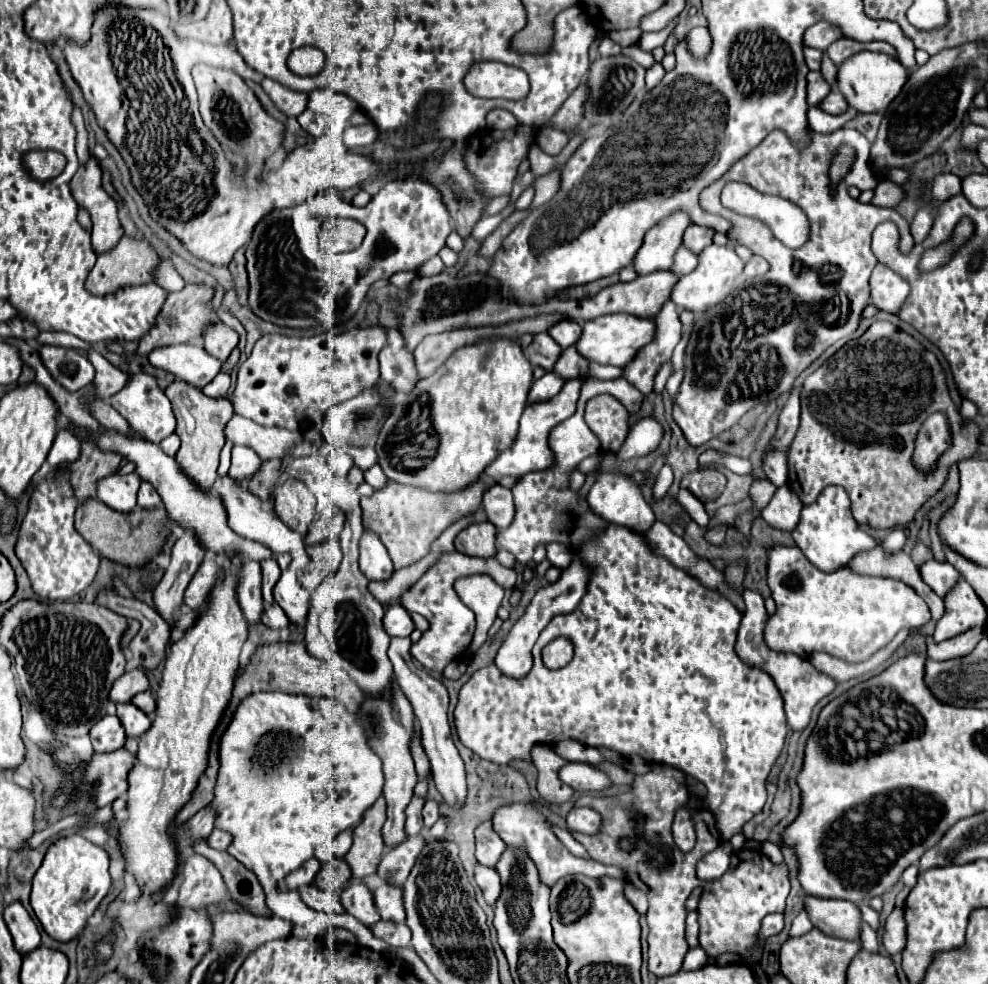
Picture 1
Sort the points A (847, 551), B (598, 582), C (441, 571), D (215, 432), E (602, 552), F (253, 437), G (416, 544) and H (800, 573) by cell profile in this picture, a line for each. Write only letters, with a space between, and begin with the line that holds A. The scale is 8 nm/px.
A
B E
C
D
F
G
H

